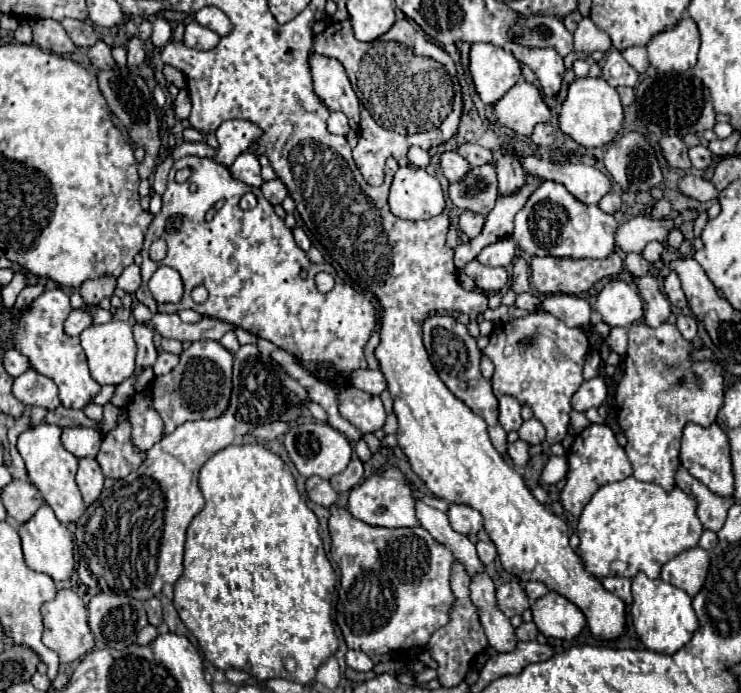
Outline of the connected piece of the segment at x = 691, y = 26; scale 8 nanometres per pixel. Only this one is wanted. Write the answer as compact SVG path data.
M684 16L676 28L660 32L650 40L648 60L660 72L686 72L696 66L700 32L690 16Z

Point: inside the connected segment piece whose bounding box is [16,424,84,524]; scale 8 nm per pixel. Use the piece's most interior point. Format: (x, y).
(51, 468)

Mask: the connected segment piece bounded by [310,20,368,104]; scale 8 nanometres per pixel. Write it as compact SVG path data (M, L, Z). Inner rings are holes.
M346 20L340 24L334 22L332 28L326 28L322 34L314 36L310 54L328 54L328 56L340 60L342 66L346 68L346 74L348 74L356 94L360 96L360 104L362 104L362 92L356 88L356 72L358 72L358 64L360 64L362 56L366 54L366 50L368 50L368 44L354 38L350 20Z

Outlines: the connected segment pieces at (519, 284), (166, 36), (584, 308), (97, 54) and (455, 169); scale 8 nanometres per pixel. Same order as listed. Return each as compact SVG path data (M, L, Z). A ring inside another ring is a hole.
M518 256L518 258L514 260L514 268L512 268L512 290L514 290L516 294L522 294L522 292L528 292L528 290L530 290L528 270L530 270L528 262L526 262L522 256Z
M158 16L154 20L154 24L152 24L152 42L154 42L154 46L162 48L164 44L168 44L170 42L170 34L172 34L170 24L164 18Z
M550 294L542 298L542 310L560 318L568 326L590 326L590 302L574 294Z
M102 40L98 44L94 44L92 48L88 48L88 58L92 62L92 66L96 70L104 70L104 68L114 68L116 62L112 58L112 52L110 52L110 46L106 46Z
M444 152L440 156L440 166L442 166L442 172L450 184L464 180L464 176L468 176L468 172L472 170L470 162L464 160L458 152Z

